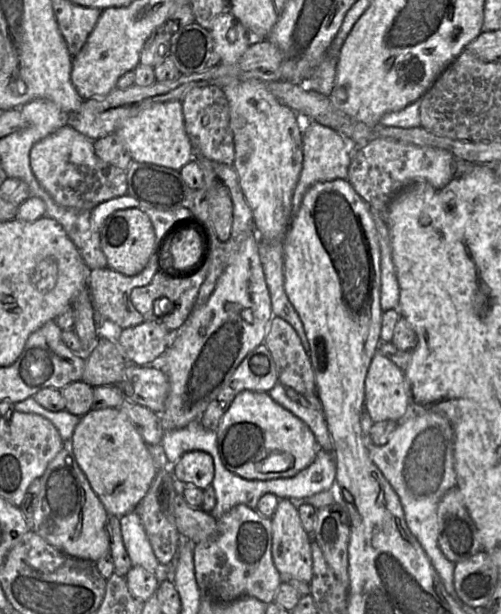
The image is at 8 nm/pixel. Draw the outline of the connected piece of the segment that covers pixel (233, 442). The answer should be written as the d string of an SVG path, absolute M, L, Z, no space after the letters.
M265 392L239 393L222 417L216 433L224 466L248 480L293 477L314 461L321 448L308 425Z

